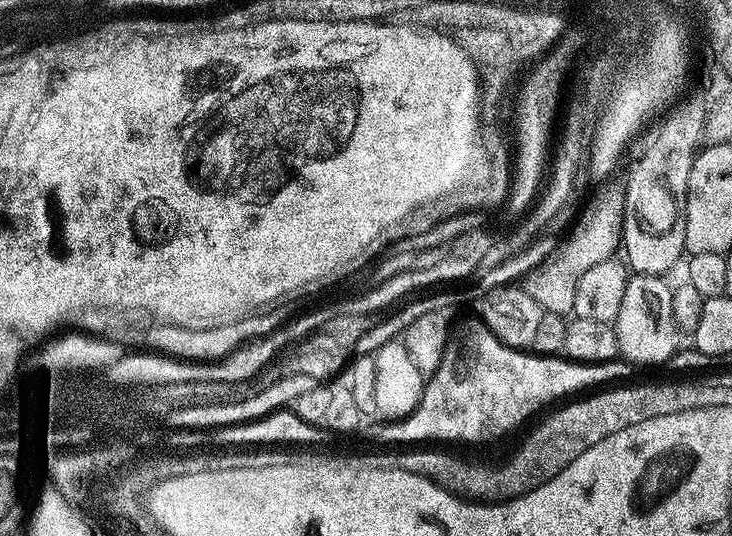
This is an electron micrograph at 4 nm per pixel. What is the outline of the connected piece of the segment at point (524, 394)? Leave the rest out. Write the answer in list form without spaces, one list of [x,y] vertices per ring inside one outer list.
[[[479,318],[458,324],[451,329],[442,362],[427,377],[424,392],[420,395],[420,405],[399,422],[377,423],[372,436],[380,446],[412,446],[417,442],[436,442],[432,440],[461,440],[464,444],[484,444],[487,440],[500,440],[503,436],[510,435],[515,428],[522,427],[539,408],[547,409],[551,400],[571,397],[576,394],[571,392],[576,392],[579,388],[591,389],[593,386],[619,381],[616,379],[628,372],[629,365],[620,358],[609,360],[607,364],[578,364],[555,355],[529,354],[519,348],[511,348],[503,344]]]

